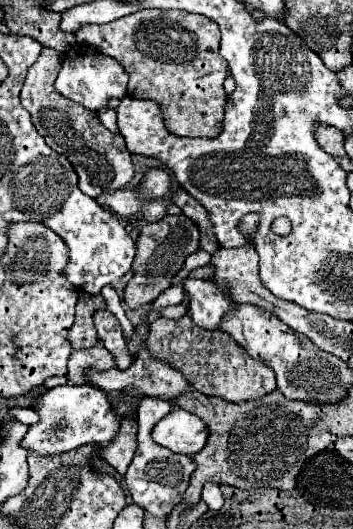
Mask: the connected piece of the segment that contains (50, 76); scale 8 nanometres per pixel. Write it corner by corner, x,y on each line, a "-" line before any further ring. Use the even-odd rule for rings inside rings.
43,48
41,56
29,68
29,74
25,78
25,84
21,90
23,108
31,114
33,126
45,138
45,142
55,152
67,156
67,160
73,164
77,176
79,176
79,188
83,194
97,198
101,192
123,188
125,184
131,182
131,176
133,176
131,154
125,148
123,136
109,132
101,124
101,120
95,112
85,110
77,102
63,98
53,88
59,68
61,68
61,54
51,48

